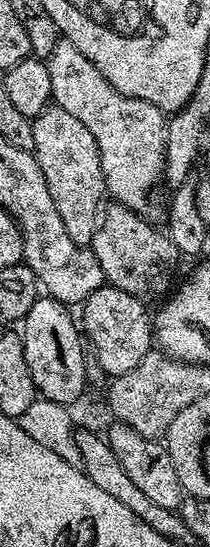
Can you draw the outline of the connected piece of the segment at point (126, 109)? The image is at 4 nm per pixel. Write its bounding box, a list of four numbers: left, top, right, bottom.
[46,37,167,215]

